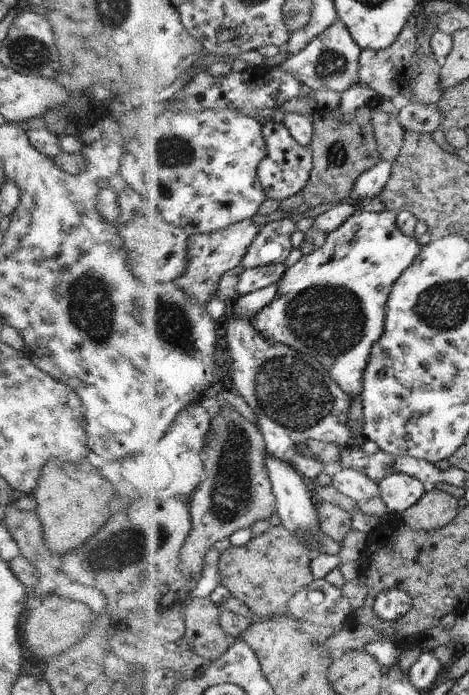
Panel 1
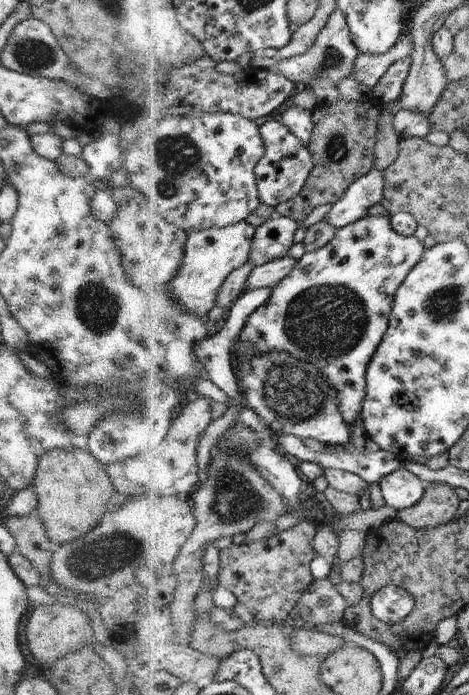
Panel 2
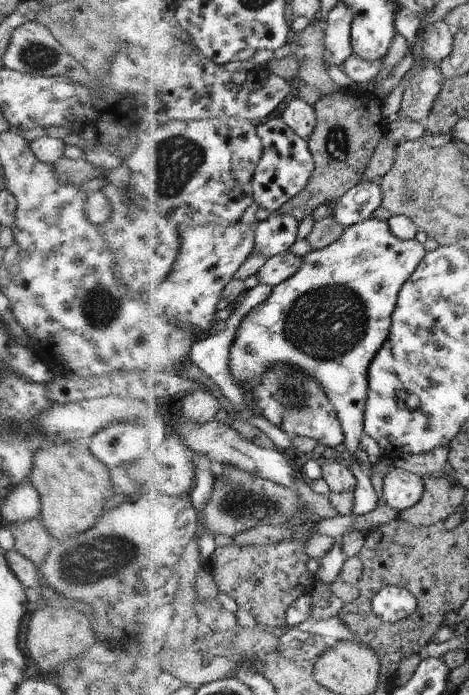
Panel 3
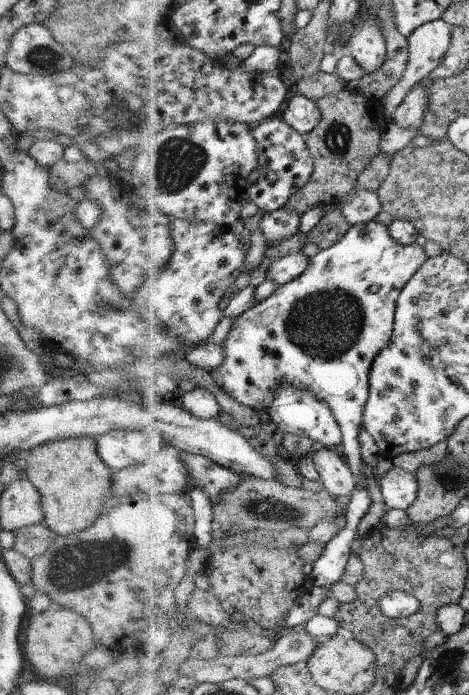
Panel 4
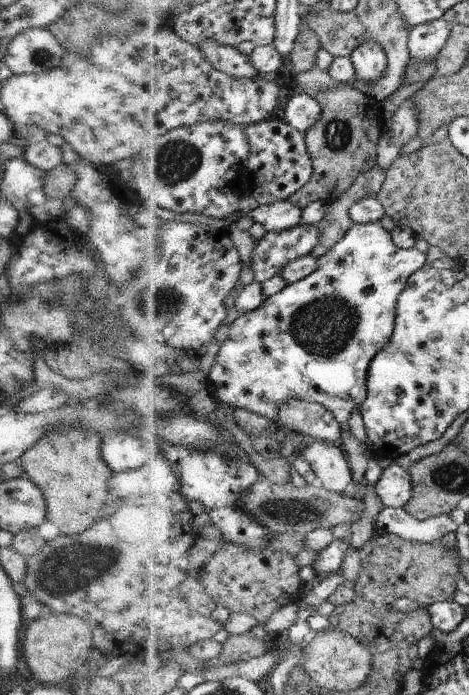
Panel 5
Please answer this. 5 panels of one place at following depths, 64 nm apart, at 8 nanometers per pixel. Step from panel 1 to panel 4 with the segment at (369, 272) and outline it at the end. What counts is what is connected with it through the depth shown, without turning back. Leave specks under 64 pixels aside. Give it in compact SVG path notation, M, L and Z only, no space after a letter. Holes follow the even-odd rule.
M376 221L353 225L349 233L336 245L311 258L311 268L300 278L282 285L270 298L241 314L234 320L225 341L226 360L212 374L215 383L236 401L249 407L268 410L277 400L284 384L313 392L333 408L345 432L346 458L358 477L358 489L349 504L348 526L327 547L330 550L353 550L358 539L358 526L372 508L372 496L363 476L364 460L360 444L360 428L371 397L371 372L378 355L389 346L394 336L396 301L412 275L426 262L424 249L416 243L398 244L389 226Z

